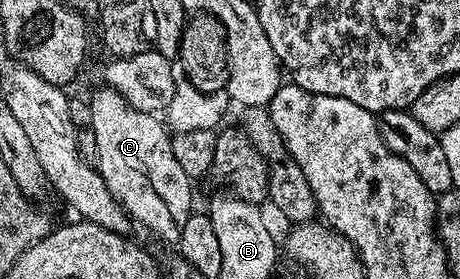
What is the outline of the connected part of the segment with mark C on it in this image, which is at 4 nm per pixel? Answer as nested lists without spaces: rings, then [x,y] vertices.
[[[100,86],[93,94],[90,119],[98,142],[95,167],[112,197],[135,223],[137,220],[164,240],[179,241],[180,227],[193,211],[194,184],[174,158],[172,136],[165,121],[159,115],[130,106],[122,94],[107,86]]]

